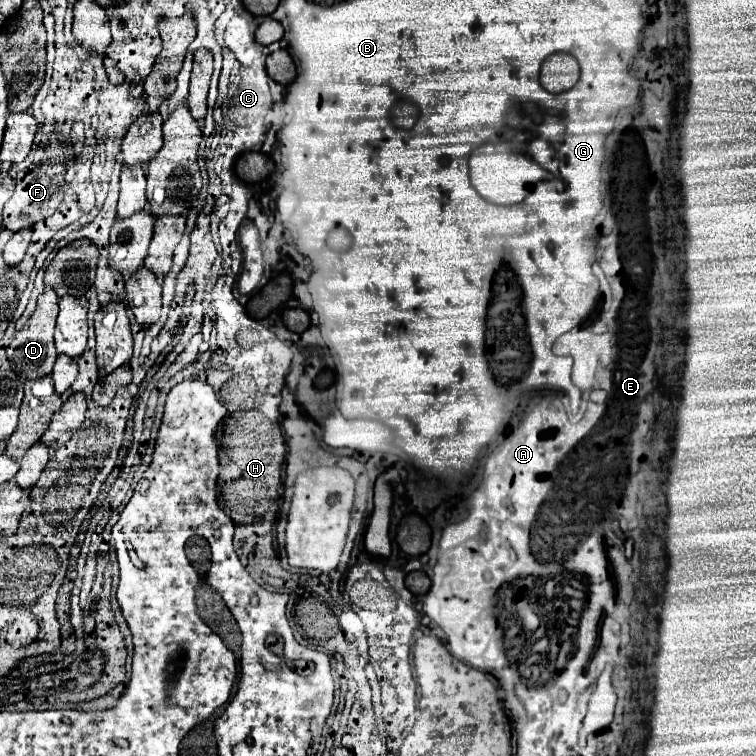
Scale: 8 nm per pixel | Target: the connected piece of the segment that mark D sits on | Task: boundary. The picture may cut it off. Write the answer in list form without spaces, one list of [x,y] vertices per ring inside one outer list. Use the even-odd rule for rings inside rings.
[[[46,287],[44,293],[38,297],[38,307],[34,315],[24,323],[24,327],[16,333],[10,347],[6,349],[12,371],[16,371],[22,379],[40,379],[52,373],[56,361],[56,347],[54,347],[56,317],[58,317],[58,295],[52,287]]]

